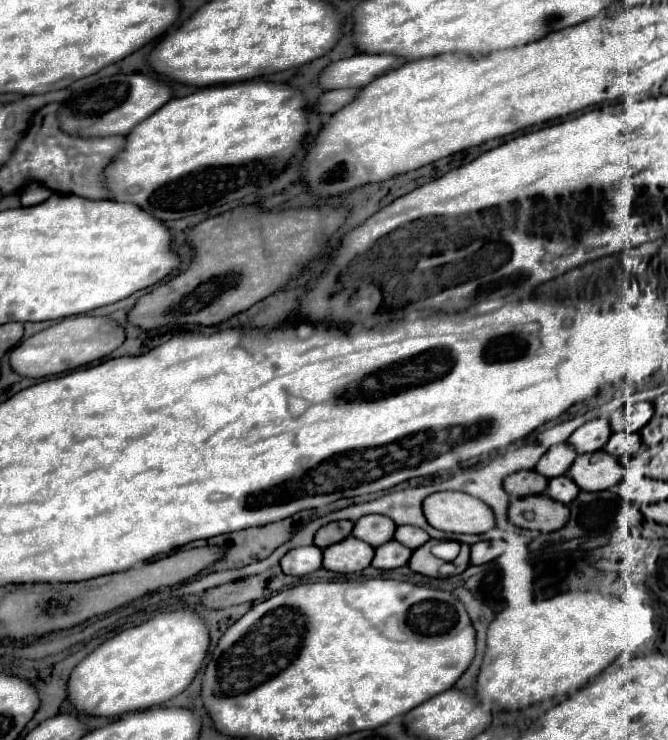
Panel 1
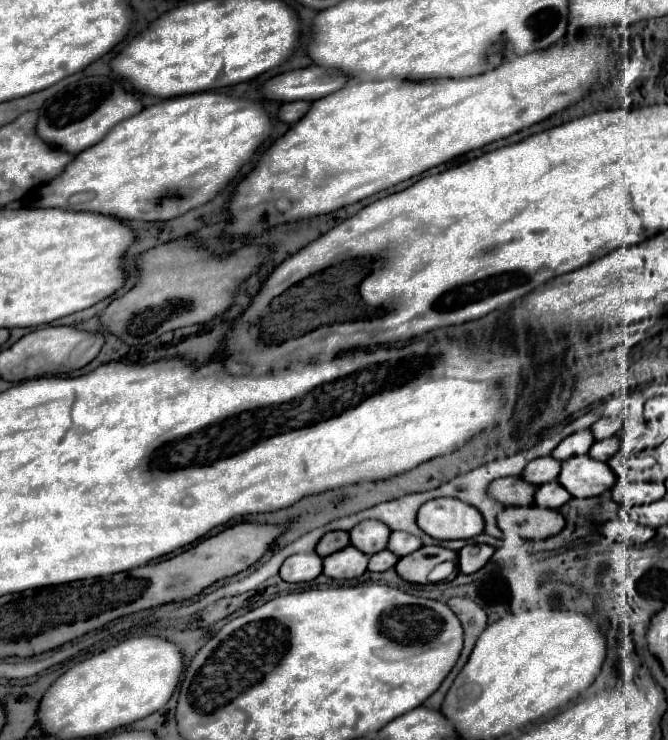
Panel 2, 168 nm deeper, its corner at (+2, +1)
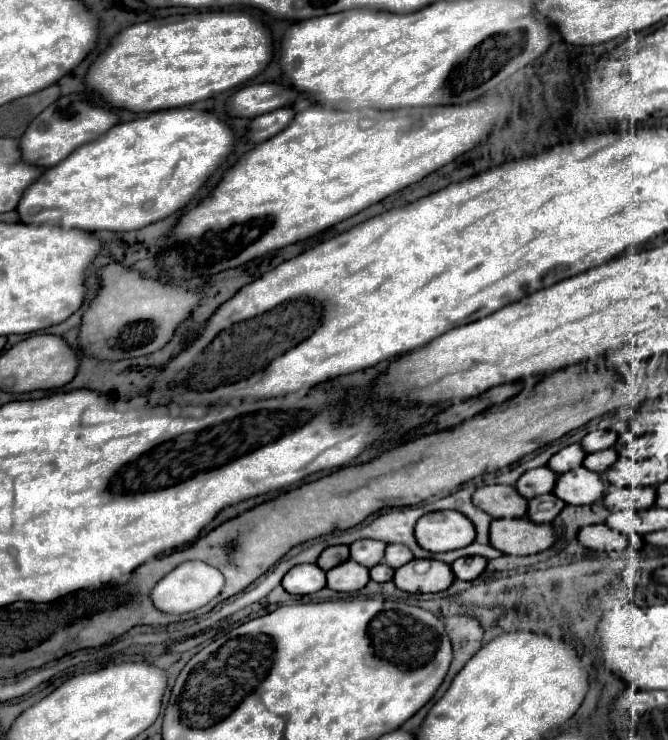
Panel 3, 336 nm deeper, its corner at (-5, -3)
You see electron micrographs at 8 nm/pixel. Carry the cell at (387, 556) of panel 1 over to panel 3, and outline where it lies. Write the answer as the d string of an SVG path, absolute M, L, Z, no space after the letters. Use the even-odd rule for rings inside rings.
M380 563L380 565L376 565L376 567L370 569L370 577L372 577L372 581L376 581L376 583L386 583L386 581L392 581L394 569L388 567L388 565L384 565L384 563Z

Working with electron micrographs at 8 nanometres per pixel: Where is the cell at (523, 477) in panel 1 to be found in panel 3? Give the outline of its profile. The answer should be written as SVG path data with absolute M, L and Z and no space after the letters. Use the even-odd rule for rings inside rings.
M484 485L472 495L472 503L492 519L520 519L526 515L528 503L510 485Z

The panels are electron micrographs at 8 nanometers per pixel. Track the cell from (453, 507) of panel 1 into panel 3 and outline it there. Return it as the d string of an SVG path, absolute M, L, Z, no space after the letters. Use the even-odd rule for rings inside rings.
M434 511L418 519L414 537L422 549L444 553L470 545L476 537L476 529L458 511Z

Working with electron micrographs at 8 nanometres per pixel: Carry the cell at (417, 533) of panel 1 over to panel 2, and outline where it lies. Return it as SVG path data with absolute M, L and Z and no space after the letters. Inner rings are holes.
M393 531L389 537L389 545L387 545L387 549L399 557L405 557L421 547L423 547L423 543L419 541L419 537L411 535L411 533L403 533L403 531Z

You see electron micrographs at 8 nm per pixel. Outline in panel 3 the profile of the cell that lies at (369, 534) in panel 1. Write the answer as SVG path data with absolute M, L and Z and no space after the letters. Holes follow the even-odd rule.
M360 539L360 541L354 541L350 545L350 559L372 569L374 565L378 565L382 561L384 549L386 549L386 543L382 543L382 541Z

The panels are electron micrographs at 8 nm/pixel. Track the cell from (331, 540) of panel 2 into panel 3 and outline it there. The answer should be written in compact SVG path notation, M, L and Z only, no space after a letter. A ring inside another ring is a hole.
M334 545L334 547L328 547L326 551L322 551L322 555L318 557L316 565L318 565L320 569L328 571L328 569L344 563L348 557L350 557L350 549L348 549L346 545Z

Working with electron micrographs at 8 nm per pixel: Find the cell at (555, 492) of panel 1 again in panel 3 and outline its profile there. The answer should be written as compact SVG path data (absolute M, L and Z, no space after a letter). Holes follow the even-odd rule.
M546 493L540 497L534 497L528 501L528 511L526 511L526 519L534 521L534 523L552 523L554 517L562 511L566 503L560 501L554 493Z

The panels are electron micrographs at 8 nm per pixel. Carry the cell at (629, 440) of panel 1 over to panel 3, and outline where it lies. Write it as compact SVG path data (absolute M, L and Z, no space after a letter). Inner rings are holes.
M604 449L604 451L598 451L598 453L590 453L584 457L582 465L590 471L596 471L596 473L602 473L610 467L610 463L616 461L616 451L614 449Z

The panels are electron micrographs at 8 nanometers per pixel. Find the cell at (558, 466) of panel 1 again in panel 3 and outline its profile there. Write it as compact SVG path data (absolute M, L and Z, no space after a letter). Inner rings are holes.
M536 467L526 471L518 481L516 481L516 491L524 497L524 499L532 499L544 493L552 493L556 485L556 473L550 471L548 467Z

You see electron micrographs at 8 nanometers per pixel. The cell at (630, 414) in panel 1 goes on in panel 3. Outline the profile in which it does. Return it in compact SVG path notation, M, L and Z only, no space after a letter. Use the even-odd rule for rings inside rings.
M590 431L586 437L582 437L580 447L584 449L584 453L596 453L596 451L612 447L616 437L618 435L614 431Z

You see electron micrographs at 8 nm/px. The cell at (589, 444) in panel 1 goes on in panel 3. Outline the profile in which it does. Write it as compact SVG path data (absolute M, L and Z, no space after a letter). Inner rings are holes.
M568 445L564 449L560 449L554 457L550 457L550 461L546 463L548 469L552 469L556 475L566 473L568 469L576 469L582 465L582 459L586 457L586 453L582 451L580 445Z

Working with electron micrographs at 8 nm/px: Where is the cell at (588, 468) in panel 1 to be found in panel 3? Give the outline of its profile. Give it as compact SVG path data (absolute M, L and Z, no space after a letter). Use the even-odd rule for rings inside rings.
M584 467L562 473L556 479L556 487L554 487L554 495L570 505L594 503L604 497L604 491L606 485L602 485L602 477Z

